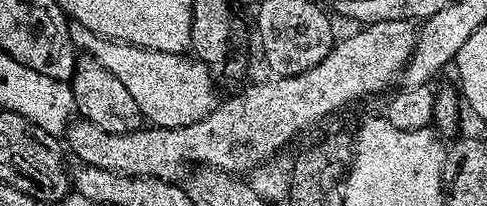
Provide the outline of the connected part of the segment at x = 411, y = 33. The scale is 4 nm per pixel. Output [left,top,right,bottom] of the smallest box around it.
[64,20,418,182]

